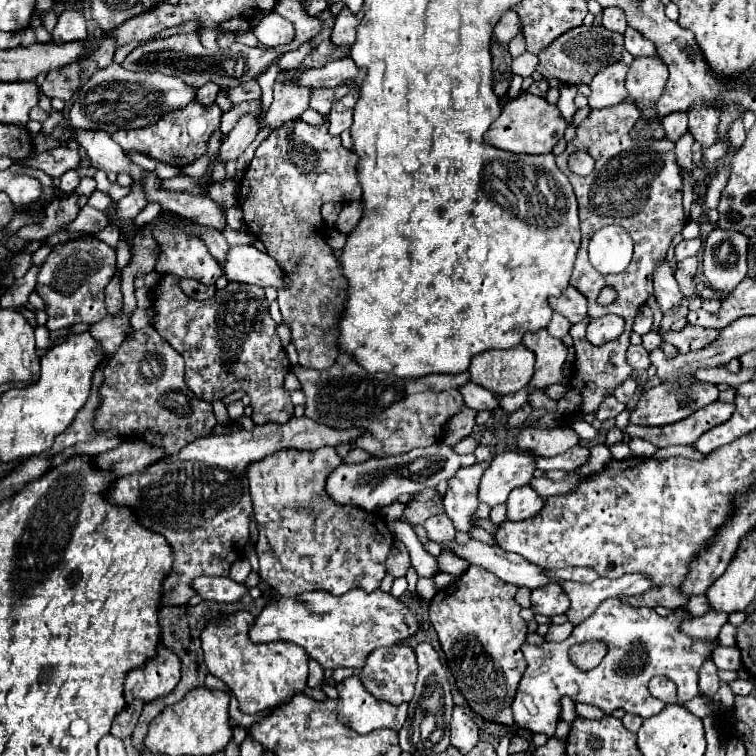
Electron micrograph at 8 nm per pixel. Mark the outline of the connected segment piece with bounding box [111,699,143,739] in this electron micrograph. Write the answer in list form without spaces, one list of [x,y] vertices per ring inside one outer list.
[[[137,699],[137,701],[131,703],[131,705],[125,705],[123,711],[115,717],[113,727],[111,727],[111,733],[117,735],[119,739],[127,739],[127,737],[133,733],[133,727],[137,725],[137,719],[139,719],[141,711],[143,711],[141,699]]]

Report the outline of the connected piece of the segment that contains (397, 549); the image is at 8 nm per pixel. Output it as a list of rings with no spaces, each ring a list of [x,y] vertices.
[[[399,541],[393,543],[393,549],[387,557],[387,571],[393,575],[393,577],[403,577],[409,569],[409,553],[407,553],[407,547]]]

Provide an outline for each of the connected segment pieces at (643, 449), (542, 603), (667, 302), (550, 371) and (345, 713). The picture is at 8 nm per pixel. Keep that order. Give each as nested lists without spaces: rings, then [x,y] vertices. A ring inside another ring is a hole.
[[[633,437],[629,441],[629,447],[635,457],[651,457],[657,451],[657,447],[653,443],[647,443],[645,439],[639,439],[639,437]]]
[[[549,583],[547,587],[537,587],[533,593],[531,593],[531,609],[535,613],[541,613],[541,615],[561,615],[561,613],[567,613],[571,601],[567,599],[567,593],[563,591],[561,585],[555,585],[555,583]]]
[[[663,259],[663,263],[659,263],[655,267],[655,297],[657,297],[657,303],[661,305],[663,313],[667,313],[671,307],[679,305],[679,301],[683,299],[679,285],[675,281],[673,269],[667,259]]]
[[[539,329],[537,333],[525,333],[523,345],[537,357],[535,375],[529,381],[531,387],[545,391],[549,385],[563,381],[561,367],[567,359],[567,347],[561,339],[555,339],[545,329]]]
[[[357,675],[337,683],[339,691],[339,717],[345,725],[357,733],[369,733],[373,729],[397,729],[399,731],[407,719],[408,704],[391,705],[387,701],[375,699],[359,681]]]

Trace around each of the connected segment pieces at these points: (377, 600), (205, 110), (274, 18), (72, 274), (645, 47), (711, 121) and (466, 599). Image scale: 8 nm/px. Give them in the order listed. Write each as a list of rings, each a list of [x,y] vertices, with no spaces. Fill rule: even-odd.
[[[351,589],[343,595],[331,595],[327,591],[305,591],[297,597],[269,601],[267,607],[257,615],[255,625],[249,629],[249,639],[253,643],[295,643],[303,647],[309,657],[319,661],[323,669],[361,669],[371,651],[397,645],[415,635],[417,629],[417,615],[409,611],[401,599],[381,589],[375,589],[371,593],[365,593],[363,589]]]
[[[191,101],[187,107],[183,107],[179,111],[165,113],[155,125],[149,125],[143,129],[131,129],[131,131],[117,131],[117,133],[113,133],[113,139],[125,151],[135,149],[155,161],[171,163],[175,167],[185,167],[207,153],[207,143],[209,143],[211,135],[219,129],[221,113],[223,111],[215,103],[209,107],[203,107],[197,101]]]
[[[271,11],[269,15],[265,15],[253,29],[251,29],[257,37],[257,41],[271,49],[271,47],[277,47],[277,45],[285,45],[293,39],[295,35],[295,29],[293,29],[293,23],[283,19],[279,13]]]
[[[81,237],[57,245],[37,275],[37,293],[47,303],[47,329],[59,331],[75,323],[97,323],[105,311],[105,287],[115,275],[115,249],[95,237]]]
[[[627,27],[627,31],[623,33],[623,39],[625,39],[625,49],[629,49],[629,53],[633,57],[641,57],[641,55],[657,55],[655,51],[655,45],[645,39],[639,31],[635,31],[633,27]]]
[[[691,107],[689,115],[689,131],[693,133],[695,141],[703,147],[711,147],[717,143],[717,125],[719,125],[719,111],[715,107]]]
[[[471,565],[453,585],[441,589],[429,603],[429,621],[439,635],[439,643],[447,657],[447,665],[465,701],[481,719],[507,727],[513,725],[511,699],[515,699],[519,679],[523,677],[523,671],[527,667],[521,653],[521,645],[525,643],[527,635],[527,623],[519,615],[521,607],[515,601],[515,593],[517,593],[515,585],[503,583],[497,575],[491,575],[483,567]]]

